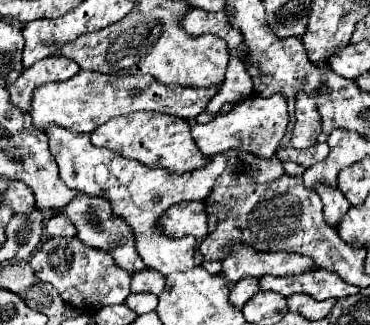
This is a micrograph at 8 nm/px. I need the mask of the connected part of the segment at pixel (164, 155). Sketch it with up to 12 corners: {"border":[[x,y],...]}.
{"border":[[157,112],[117,116],[91,134],[145,166],[193,172],[201,154],[187,120]]}

